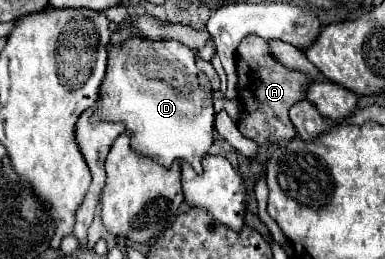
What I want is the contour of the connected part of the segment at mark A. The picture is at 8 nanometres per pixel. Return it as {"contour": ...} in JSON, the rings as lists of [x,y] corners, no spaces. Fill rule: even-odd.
{"contour":[[[249,34],[241,40],[237,48],[237,70],[239,70],[239,98],[243,104],[243,116],[239,122],[239,130],[255,140],[261,142],[289,142],[295,138],[295,126],[289,120],[289,108],[305,98],[305,88],[311,80],[297,72],[289,70],[279,64],[271,54],[263,38],[257,34]]]}

